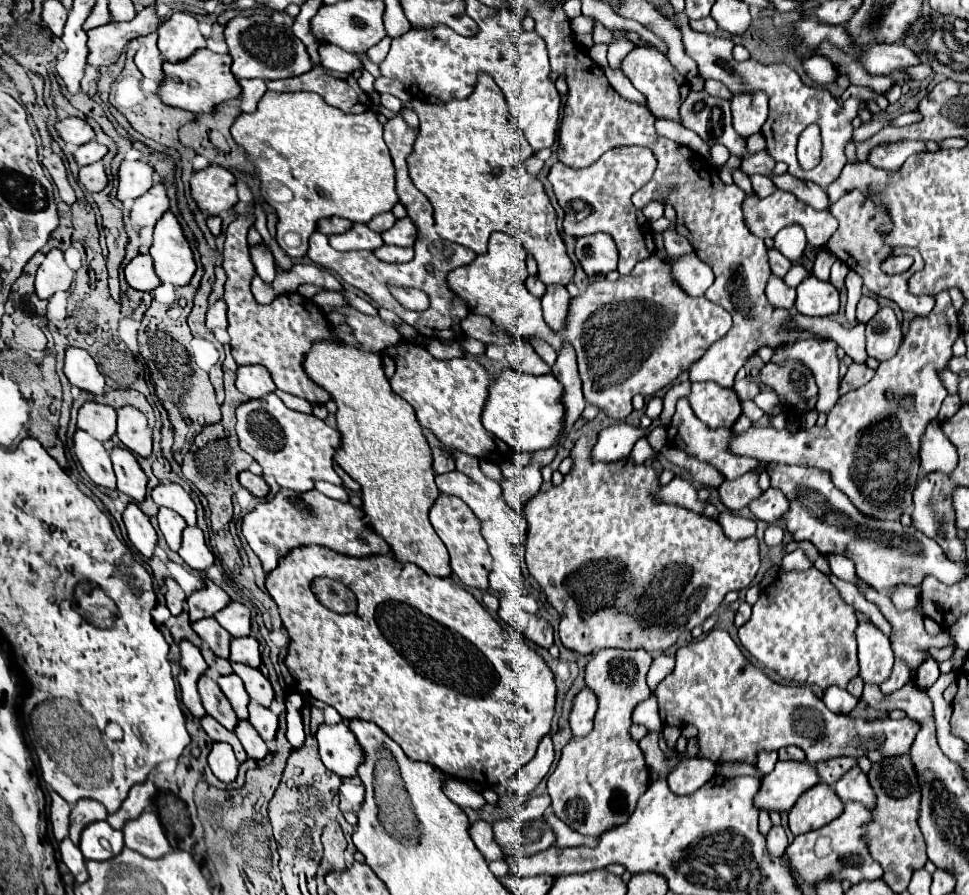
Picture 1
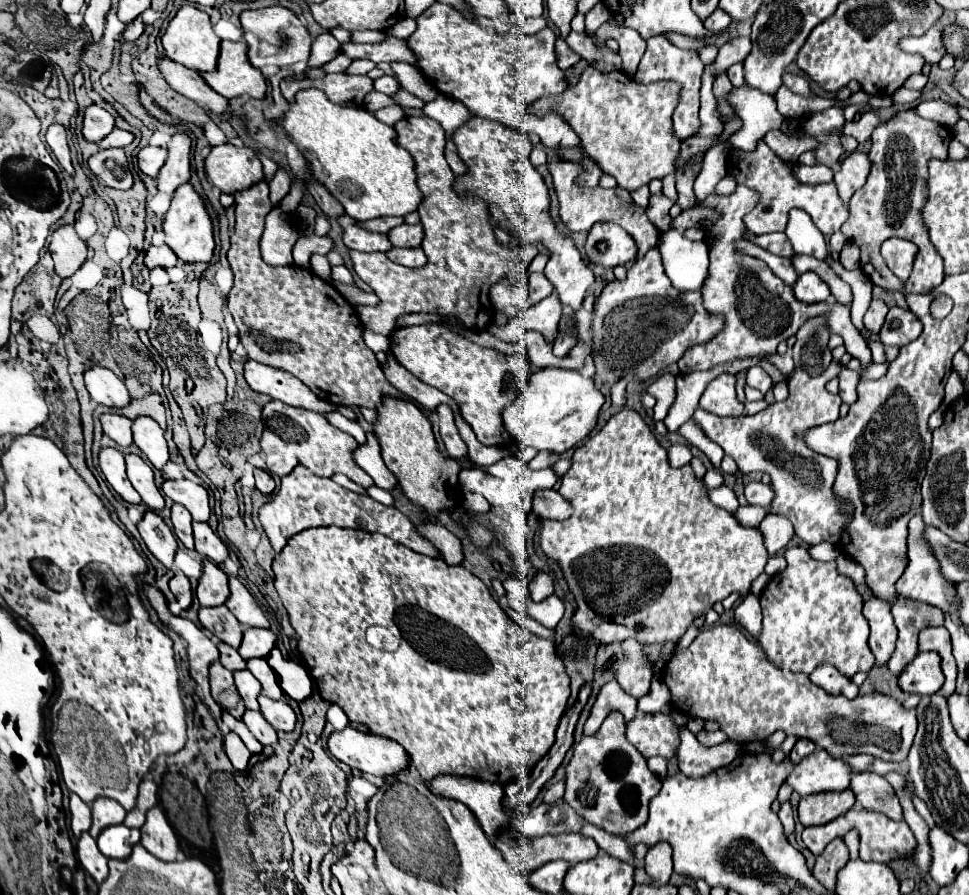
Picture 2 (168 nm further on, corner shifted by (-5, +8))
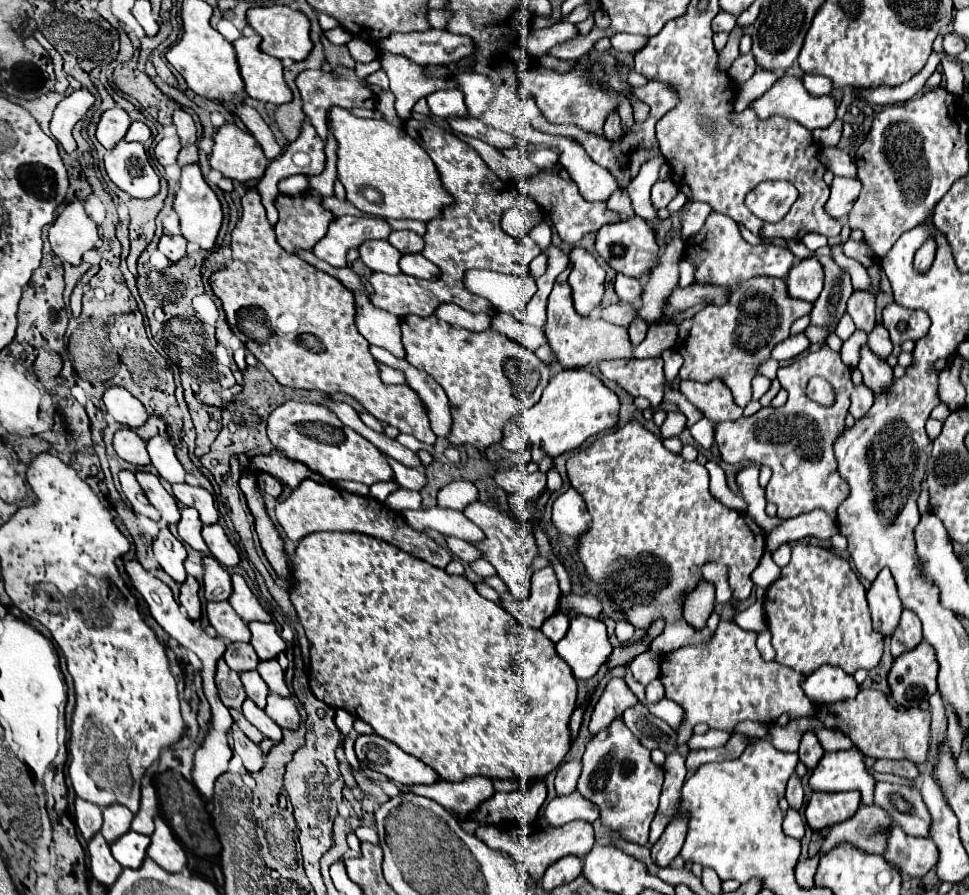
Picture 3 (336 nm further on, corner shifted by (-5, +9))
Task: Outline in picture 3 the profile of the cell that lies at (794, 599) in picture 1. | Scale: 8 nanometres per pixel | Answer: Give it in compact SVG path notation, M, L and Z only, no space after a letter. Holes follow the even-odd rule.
M793 544L791 562L781 570L781 576L767 588L763 600L765 616L769 632L773 634L773 648L775 648L775 662L787 668L793 668L801 674L811 674L815 668L829 664L839 666L847 674L855 674L855 670L865 668L871 670L879 664L883 654L883 636L873 632L869 608L865 600L865 588L859 582L857 574L851 570L849 562L835 556L829 550L809 544Z

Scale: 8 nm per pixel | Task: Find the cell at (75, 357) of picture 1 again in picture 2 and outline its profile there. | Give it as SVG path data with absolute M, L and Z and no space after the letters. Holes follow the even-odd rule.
M91 367L85 371L85 385L93 401L99 405L107 405L113 409L127 407L131 403L131 395L125 387L125 383L109 369L103 367Z

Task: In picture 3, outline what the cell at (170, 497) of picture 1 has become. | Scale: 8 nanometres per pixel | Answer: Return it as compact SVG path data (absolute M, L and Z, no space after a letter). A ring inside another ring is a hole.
M175 484L173 486L173 496L183 504L183 506L191 506L197 508L201 522L203 524L215 524L219 518L219 512L215 508L215 500L213 496L199 486L189 486L189 484Z

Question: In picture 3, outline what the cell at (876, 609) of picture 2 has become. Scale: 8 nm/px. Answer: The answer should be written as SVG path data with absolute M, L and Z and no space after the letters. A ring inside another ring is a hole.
M881 570L877 580L871 584L867 592L867 602L871 610L871 620L875 632L883 634L885 638L891 636L895 626L899 624L901 616L901 602L895 592L895 582L889 570Z

